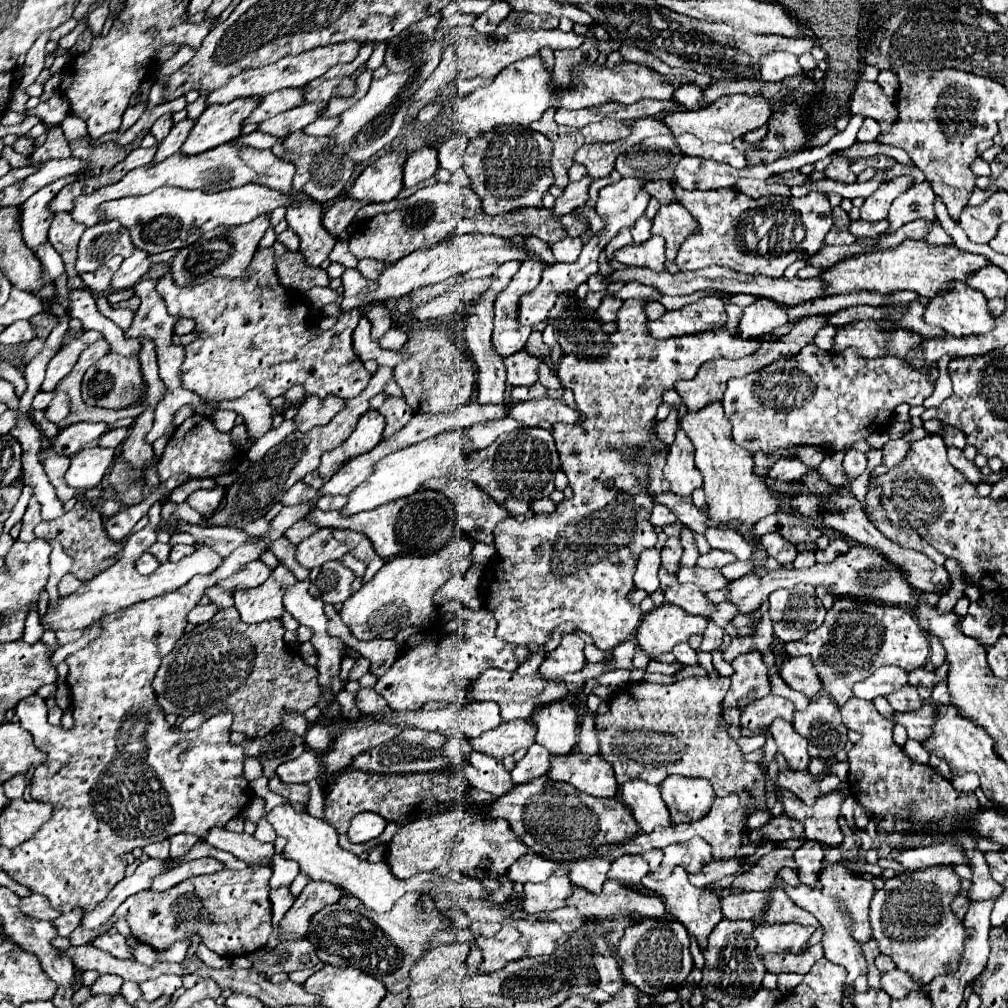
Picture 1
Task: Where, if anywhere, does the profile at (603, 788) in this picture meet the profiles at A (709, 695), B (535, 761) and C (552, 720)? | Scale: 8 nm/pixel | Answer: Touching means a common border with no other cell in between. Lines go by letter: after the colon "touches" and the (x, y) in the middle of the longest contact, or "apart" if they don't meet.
A: touches (611, 766)
B: touches (549, 765)
C: touches (562, 755)

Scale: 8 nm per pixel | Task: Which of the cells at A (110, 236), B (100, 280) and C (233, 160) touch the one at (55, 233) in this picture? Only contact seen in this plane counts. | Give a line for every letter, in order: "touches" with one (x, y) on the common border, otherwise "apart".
A: touches (76, 253)
B: touches (81, 280)
C: touches (77, 220)

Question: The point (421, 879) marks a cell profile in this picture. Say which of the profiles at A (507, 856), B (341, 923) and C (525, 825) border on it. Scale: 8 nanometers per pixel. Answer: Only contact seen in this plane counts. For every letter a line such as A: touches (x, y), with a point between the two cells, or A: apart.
A: touches (428, 872)
B: touches (392, 906)
C: apart

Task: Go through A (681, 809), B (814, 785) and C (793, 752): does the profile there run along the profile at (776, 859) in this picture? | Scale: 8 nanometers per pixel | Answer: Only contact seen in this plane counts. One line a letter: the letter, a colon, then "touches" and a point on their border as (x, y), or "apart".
A: apart
B: apart
C: apart

